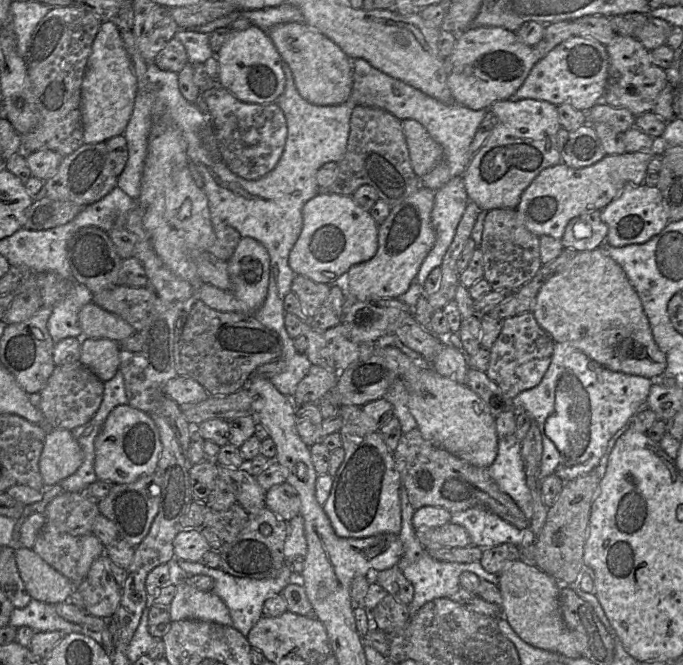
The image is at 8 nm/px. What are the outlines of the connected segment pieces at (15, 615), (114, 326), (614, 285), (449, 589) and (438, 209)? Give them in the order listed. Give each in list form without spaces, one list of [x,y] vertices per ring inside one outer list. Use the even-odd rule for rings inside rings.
[[[31,599],[25,608],[14,608],[10,615],[9,625],[14,628],[27,626],[35,632],[59,631],[62,634],[80,633],[83,627],[60,617],[55,605],[42,603],[35,599]]]
[[[93,302],[81,308],[78,320],[82,338],[110,339],[119,343],[136,333],[129,323]]]
[[[602,247],[578,251],[562,271],[551,276],[539,290],[532,313],[555,343],[569,343],[609,370],[651,380],[664,375],[667,358],[653,338],[641,299],[623,268]]]
[[[403,484],[400,485],[399,489],[400,502],[401,502],[401,531],[399,533],[399,538],[403,545],[403,555],[398,562],[398,567],[403,572],[405,578],[414,587],[414,597],[412,602],[407,605],[410,618],[426,603],[437,599],[437,598],[451,598],[455,596],[460,588],[459,578],[463,572],[473,572],[478,575],[479,578],[488,580],[493,584],[499,586],[500,576],[499,574],[493,574],[487,572],[481,562],[472,563],[459,563],[459,562],[449,562],[440,561],[432,558],[427,549],[425,549],[421,543],[418,541],[416,536],[416,530],[412,523],[412,518],[414,515],[414,508],[410,504],[408,493]]]
[[[457,176],[435,191],[431,211],[431,223],[435,232],[435,243],[423,260],[415,281],[422,287],[433,269],[440,267],[453,241],[456,228],[468,202],[463,176]]]

